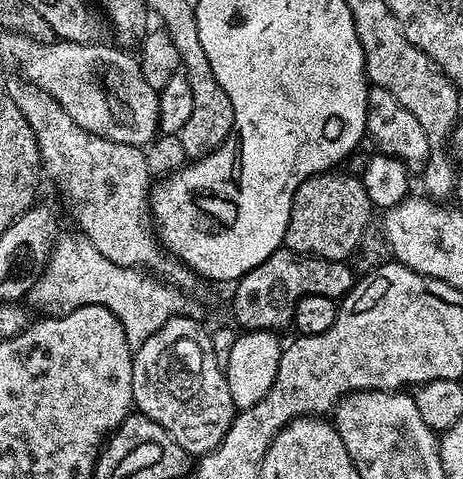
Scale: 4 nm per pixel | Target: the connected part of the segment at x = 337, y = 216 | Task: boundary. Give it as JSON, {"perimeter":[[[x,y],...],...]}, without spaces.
{"perimeter":[[[341,172],[317,174],[299,184],[293,193],[284,249],[311,258],[325,258],[328,262],[345,262],[356,255],[359,236],[371,225],[369,213],[374,213],[375,207],[360,177],[337,173]]]}

